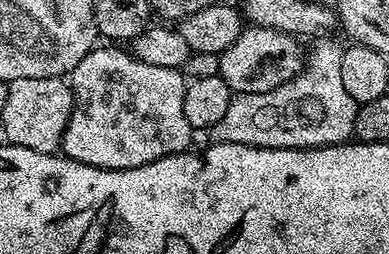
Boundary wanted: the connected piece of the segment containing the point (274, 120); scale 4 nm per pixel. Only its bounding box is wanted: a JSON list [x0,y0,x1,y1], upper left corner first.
[210,39,357,149]

